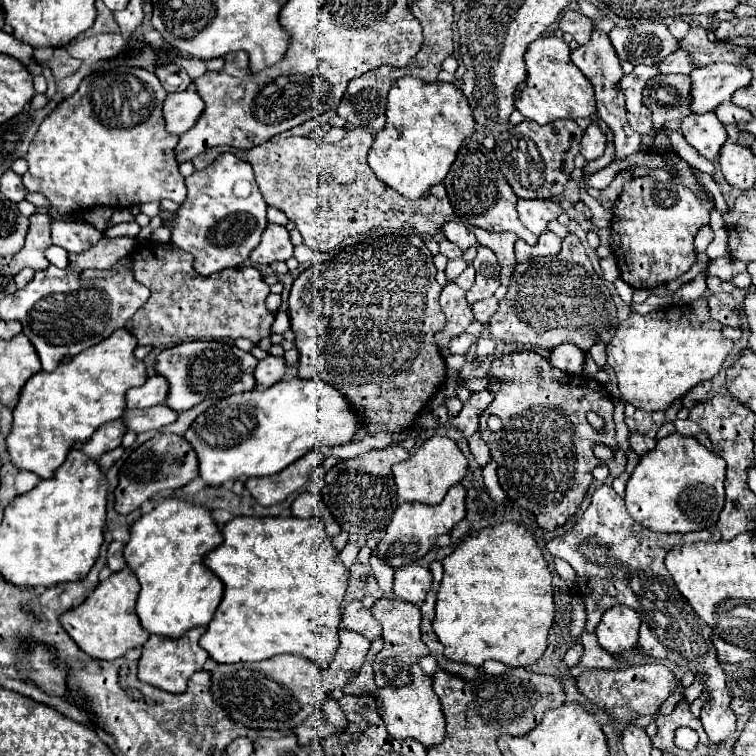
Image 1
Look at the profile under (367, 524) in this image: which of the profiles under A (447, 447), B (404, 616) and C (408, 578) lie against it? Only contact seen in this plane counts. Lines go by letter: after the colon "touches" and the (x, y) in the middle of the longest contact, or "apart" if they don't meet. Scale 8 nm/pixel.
A: touches (393, 477)
B: apart
C: apart

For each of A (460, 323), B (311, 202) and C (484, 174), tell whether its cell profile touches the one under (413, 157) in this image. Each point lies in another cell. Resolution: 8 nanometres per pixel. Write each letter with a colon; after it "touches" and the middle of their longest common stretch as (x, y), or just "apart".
A: apart
B: touches (385, 182)
C: touches (455, 159)

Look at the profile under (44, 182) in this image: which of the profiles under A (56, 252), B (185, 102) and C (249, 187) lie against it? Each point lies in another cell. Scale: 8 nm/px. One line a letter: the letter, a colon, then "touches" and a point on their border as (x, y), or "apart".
A: apart
B: touches (164, 118)
C: touches (186, 191)

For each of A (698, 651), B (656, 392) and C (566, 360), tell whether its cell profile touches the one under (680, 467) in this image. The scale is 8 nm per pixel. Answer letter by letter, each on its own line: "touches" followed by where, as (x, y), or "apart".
A: touches (659, 531)
B: apart
C: apart

